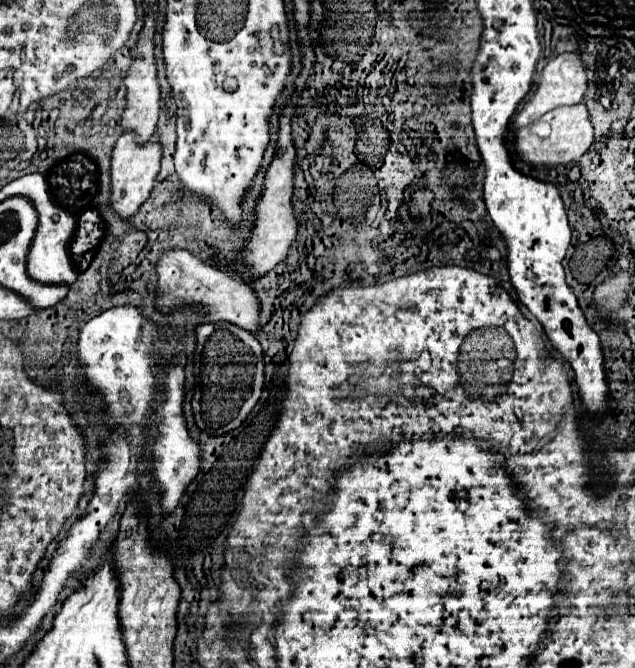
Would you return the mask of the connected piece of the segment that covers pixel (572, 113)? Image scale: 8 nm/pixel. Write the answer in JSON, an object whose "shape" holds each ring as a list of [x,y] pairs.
{"shape":[[[584,103],[568,105],[568,107],[556,107],[542,115],[544,121],[552,125],[552,133],[546,139],[540,139],[538,135],[530,133],[530,127],[522,127],[516,131],[516,151],[522,161],[528,161],[532,165],[562,165],[570,161],[580,161],[580,157],[590,149],[594,141],[594,127],[588,117],[588,109]]]}

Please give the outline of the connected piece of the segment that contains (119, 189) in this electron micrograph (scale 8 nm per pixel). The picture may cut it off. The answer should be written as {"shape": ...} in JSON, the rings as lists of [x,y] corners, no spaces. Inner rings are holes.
{"shape":[[[124,131],[120,135],[112,151],[112,197],[110,201],[112,201],[114,211],[122,219],[132,217],[138,211],[138,207],[148,199],[154,187],[154,181],[160,173],[160,163],[162,163],[162,147],[160,147],[158,135],[152,135],[152,139],[146,145],[136,141],[134,131]]]}

